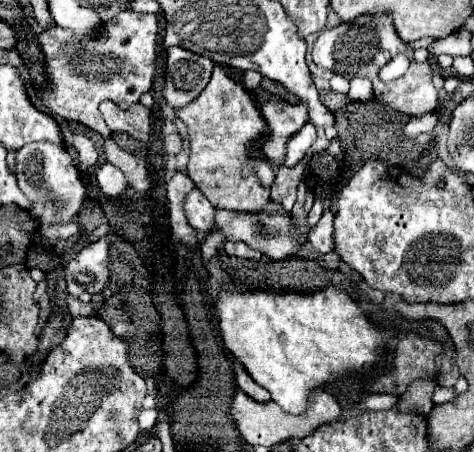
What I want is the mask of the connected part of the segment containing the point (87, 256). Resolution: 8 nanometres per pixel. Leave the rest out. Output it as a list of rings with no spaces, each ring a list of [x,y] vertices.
[[[100,238],[90,246],[82,248],[74,260],[66,266],[66,282],[68,292],[72,296],[80,296],[82,292],[98,294],[110,280],[110,240]]]

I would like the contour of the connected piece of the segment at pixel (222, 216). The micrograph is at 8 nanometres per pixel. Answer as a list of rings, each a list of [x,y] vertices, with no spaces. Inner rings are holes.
[[[218,210],[216,212],[216,226],[214,230],[222,230],[226,234],[226,240],[242,240],[248,246],[260,250],[264,256],[272,258],[272,260],[286,260],[286,258],[294,258],[308,236],[308,226],[304,224],[296,224],[294,216],[290,212],[282,212],[282,210],[272,210],[272,212],[230,212],[230,210]]]

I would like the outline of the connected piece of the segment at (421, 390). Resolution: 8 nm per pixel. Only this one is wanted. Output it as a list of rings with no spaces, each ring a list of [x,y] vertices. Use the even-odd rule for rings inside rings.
[[[416,380],[416,384],[412,384],[412,388],[408,388],[408,392],[404,396],[400,396],[398,402],[398,410],[400,412],[416,412],[420,416],[428,416],[428,412],[432,410],[432,392],[434,392],[436,384],[432,384],[430,380]]]

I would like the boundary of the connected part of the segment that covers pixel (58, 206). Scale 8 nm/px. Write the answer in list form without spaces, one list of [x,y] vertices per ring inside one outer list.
[[[54,142],[26,144],[16,154],[16,170],[18,188],[34,204],[30,214],[40,224],[66,224],[74,214],[78,214],[78,208],[86,200],[86,186],[80,180],[80,174],[76,174],[72,158],[68,156],[62,144]]]

